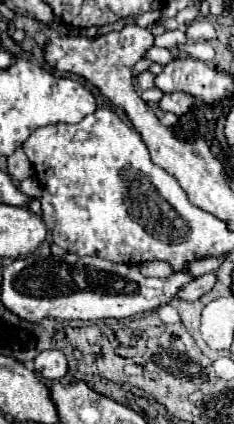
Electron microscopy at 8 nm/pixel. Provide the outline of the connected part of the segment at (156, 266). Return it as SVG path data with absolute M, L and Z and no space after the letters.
M143 262L143 264L139 264L139 272L143 276L165 278L165 276L173 274L173 268L169 268L169 264L165 264L165 262Z

